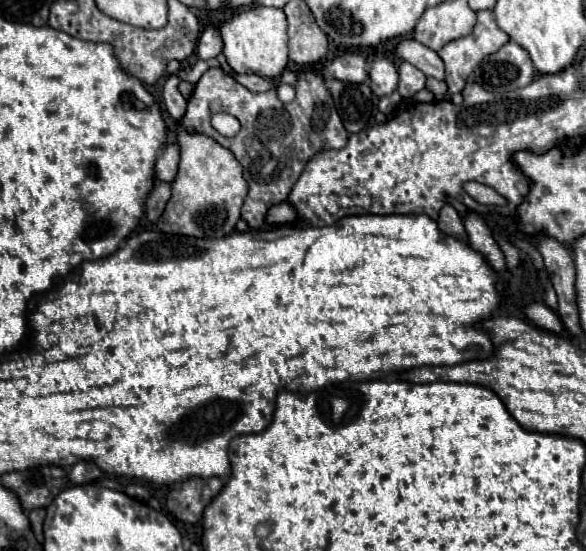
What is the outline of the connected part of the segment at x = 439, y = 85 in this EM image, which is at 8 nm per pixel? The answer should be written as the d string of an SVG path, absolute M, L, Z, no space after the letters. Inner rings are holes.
M428 77L426 80L426 88L429 89L435 97L437 97L437 100L450 99L450 96L447 95L447 85L444 81Z

